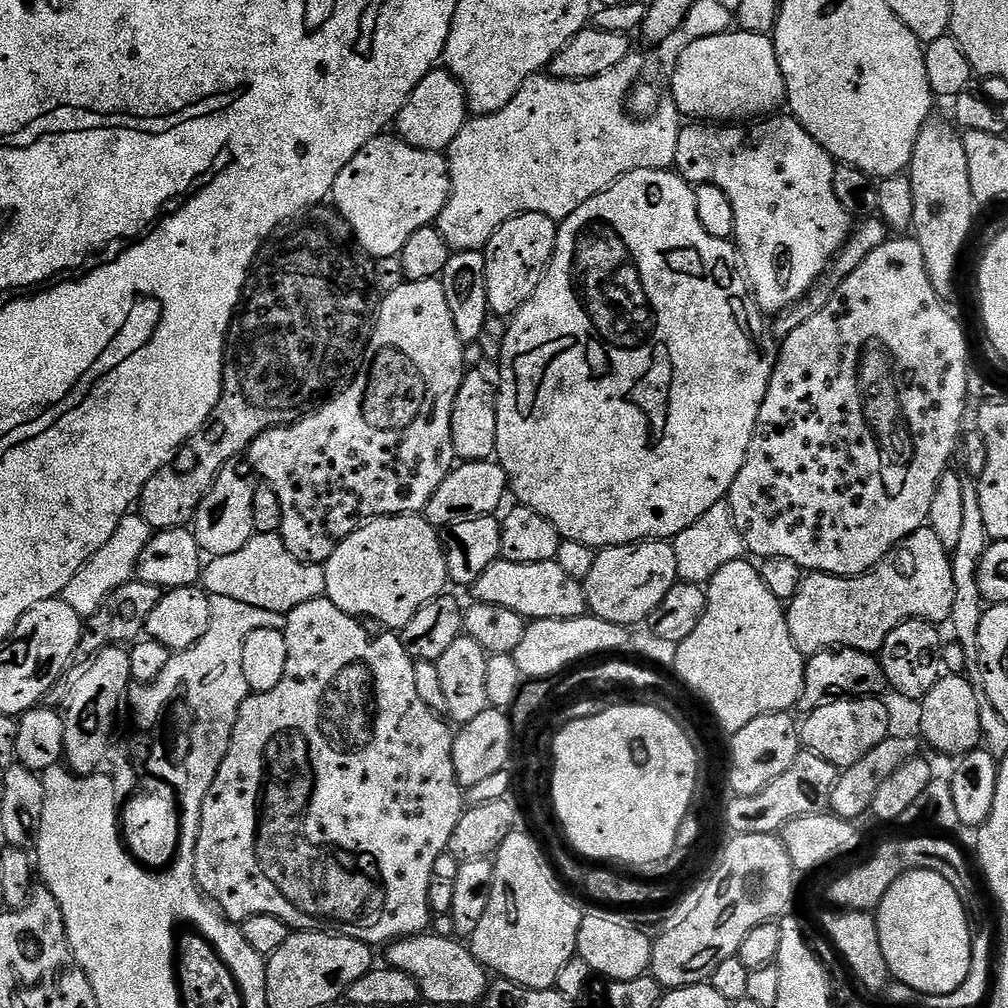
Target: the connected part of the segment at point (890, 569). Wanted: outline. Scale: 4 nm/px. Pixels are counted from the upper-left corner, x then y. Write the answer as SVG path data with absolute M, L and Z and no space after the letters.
M927 526L919 528L912 536L897 544L876 567L860 576L832 576L829 572L813 572L805 575L798 586L798 594L787 601L790 638L804 657L813 656L825 650L853 648L859 652L879 653L886 638L900 624L908 620L927 620L937 626L951 621L954 606L954 574L949 549L938 542L938 534Z

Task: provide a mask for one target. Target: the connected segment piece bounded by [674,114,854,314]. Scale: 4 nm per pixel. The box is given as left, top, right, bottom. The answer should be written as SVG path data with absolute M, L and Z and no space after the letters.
M773 114L759 122L732 122L725 126L720 122L688 122L681 127L680 137L678 138L678 154L674 165L675 171L683 176L689 184L695 186L698 184L713 184L730 198L730 206L734 206L734 230L736 231L734 243L738 253L739 263L742 265L743 275L748 281L751 299L767 314L775 314L797 304L812 287L819 282L821 276L829 271L833 258L840 253L840 248L848 240L854 227L853 217L849 216L846 210L842 210L842 202L834 194L834 170L836 164L832 155L827 152L817 140L810 138L810 134L791 114Z

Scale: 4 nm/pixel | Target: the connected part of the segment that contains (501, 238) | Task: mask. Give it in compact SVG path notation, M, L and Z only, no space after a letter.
M527 212L505 222L483 248L486 262L486 298L488 311L494 316L510 318L538 290L556 245L557 221L546 214Z

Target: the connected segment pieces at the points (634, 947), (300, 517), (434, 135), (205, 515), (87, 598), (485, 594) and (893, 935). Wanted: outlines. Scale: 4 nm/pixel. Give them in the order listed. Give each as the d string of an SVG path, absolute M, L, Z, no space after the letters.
M604 906L585 911L582 926L578 930L576 951L584 959L586 966L592 968L597 977L605 976L605 981L637 980L652 967L653 937L647 936L632 920L627 920L620 910L609 910Z
M439 279L400 282L400 285L381 304L379 301L368 348L364 351L364 358L356 370L356 377L349 382L348 387L320 407L317 412L313 412L311 416L303 416L295 424L268 428L261 436L254 438L254 442L246 453L246 460L252 463L251 471L253 473L256 471L272 487L272 492L276 495L276 504L280 507L278 534L286 542L286 550L290 550L290 554L294 554L298 562L310 562L321 566L327 564L334 550L351 532L357 532L368 521L376 520L380 516L410 516L423 513L430 498L434 498L434 490L442 486L442 478L451 474L458 460L452 441L452 411L454 398L466 375L464 352L466 352L466 346L458 338L458 330L454 330L454 318L450 314L450 305L446 303L446 290L443 283Z
M433 70L426 72L416 82L416 89L410 93L406 103L401 104L399 112L395 113L394 125L400 139L410 146L427 152L444 152L452 145L454 138L458 138L462 126L469 119L468 99L460 83L447 70Z
M235 463L227 464L216 475L212 488L196 507L196 541L200 544L201 553L209 557L234 554L234 550L242 550L242 546L246 546L254 534L252 523L256 520L256 488L248 481L249 473L239 472L236 467Z
M129 514L121 518L118 522L118 530L110 534L110 542L106 542L106 546L102 546L102 550L95 552L82 566L82 570L78 570L78 574L70 578L62 594L70 610L74 610L82 618L90 617L94 614L94 610L98 610L98 606L102 606L102 602L110 593L118 590L118 586L134 579L138 558L142 550L146 550L146 542L150 542L153 535L152 527L138 514Z
M495 560L489 568L470 586L475 599L482 604L506 606L525 621L534 620L573 620L588 612L588 599L581 581L570 578L555 560L550 562L506 562Z
M921 868L902 874L902 878L898 878L894 886L886 890L874 915L878 938L881 940L882 955L886 958L890 976L899 983L897 985L909 987L913 991L920 992L921 997L927 998L950 994L958 990L962 982L966 982L966 974L970 974L972 961L974 928L973 925L968 925L970 913L964 906L964 899L954 886L950 886L950 882L946 882L946 878L942 878L942 874Z

